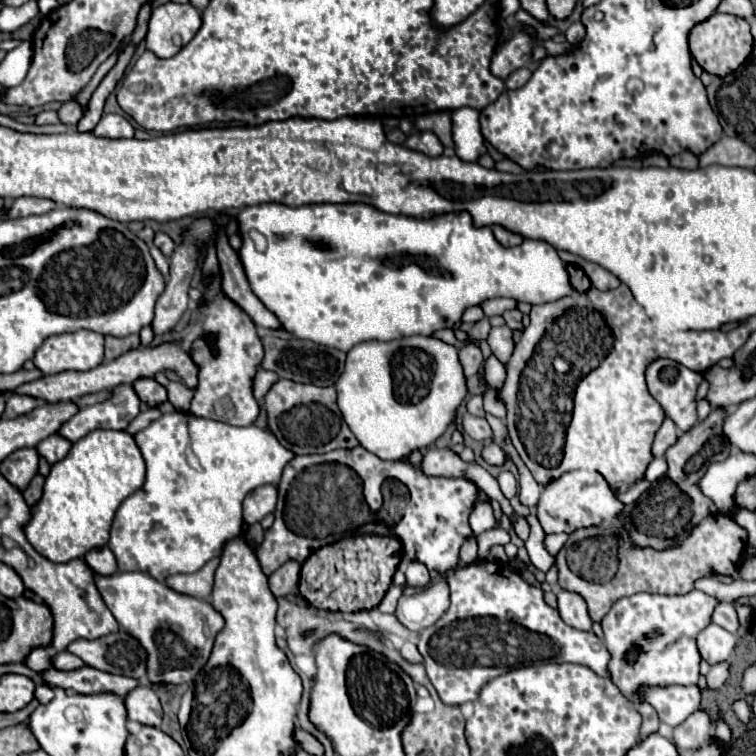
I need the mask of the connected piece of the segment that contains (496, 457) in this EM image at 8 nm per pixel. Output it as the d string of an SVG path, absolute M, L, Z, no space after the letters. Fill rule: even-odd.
M495 443L485 445L485 447L481 449L481 457L483 457L487 463L491 463L491 465L503 465L503 463L505 463L505 453L503 453L503 449L501 449L499 445L495 445Z

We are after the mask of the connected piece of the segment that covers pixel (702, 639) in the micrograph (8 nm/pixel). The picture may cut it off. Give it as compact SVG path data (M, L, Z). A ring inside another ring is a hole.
M711 623L709 627L705 627L699 633L697 645L699 645L701 657L709 665L717 665L717 663L723 663L723 661L731 659L733 649L737 645L737 637L733 633L729 633L729 631L725 631L723 627Z

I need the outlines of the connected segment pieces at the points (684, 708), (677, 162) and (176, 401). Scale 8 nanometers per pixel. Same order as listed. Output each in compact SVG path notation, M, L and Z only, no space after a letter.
M679 685L647 687L643 695L645 695L647 703L653 705L659 719L673 729L679 723L683 723L691 713L695 713L699 709L699 701L701 701L701 693L699 693L697 685L691 685L691 687L679 687Z
M683 151L679 155L673 155L669 161L673 167L679 167L679 169L695 169L699 165L699 157L691 151Z
M171 381L169 387L169 403L179 409L179 411L189 411L189 403L191 403L191 397L193 397L193 389L187 389L183 383L175 383Z

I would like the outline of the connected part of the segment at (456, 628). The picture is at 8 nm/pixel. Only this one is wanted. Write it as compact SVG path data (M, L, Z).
M479 561L477 565L471 565L451 575L447 583L451 589L449 609L435 625L419 633L419 653L423 655L427 677L431 679L433 687L437 689L437 695L445 705L463 705L467 701L475 701L479 697L481 687L487 681L515 667L525 667L525 665L579 663L595 671L599 677L609 677L609 671L607 671L609 653L605 643L593 631L585 633L565 625L563 619L559 617L559 611L551 609L543 601L543 591L525 583L511 565Z

